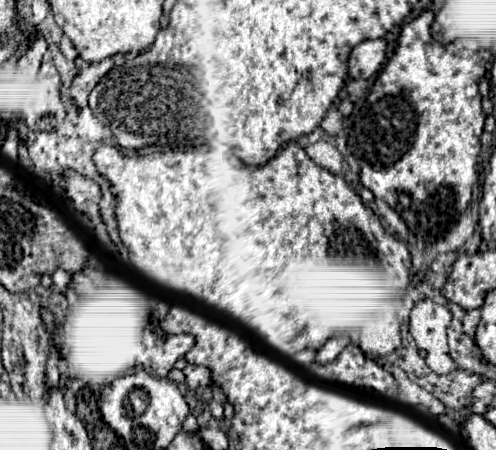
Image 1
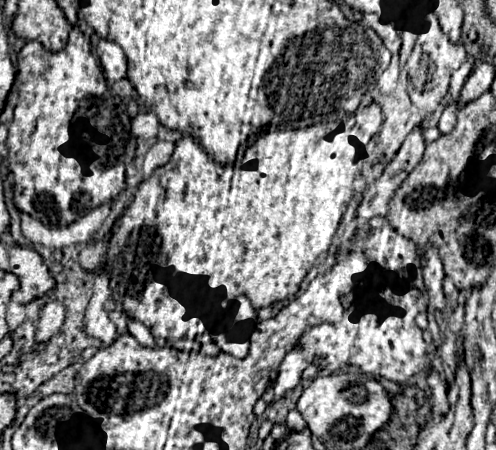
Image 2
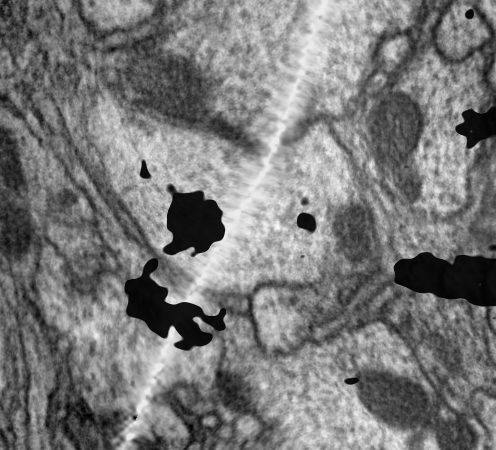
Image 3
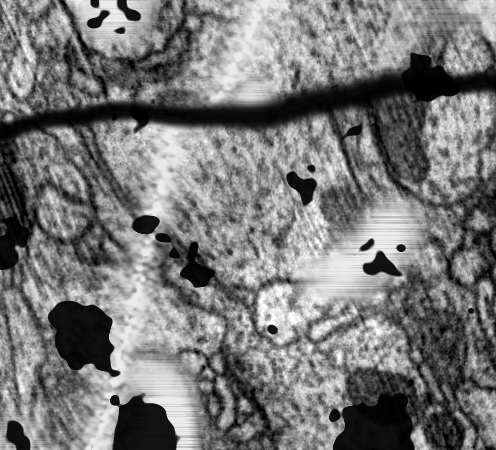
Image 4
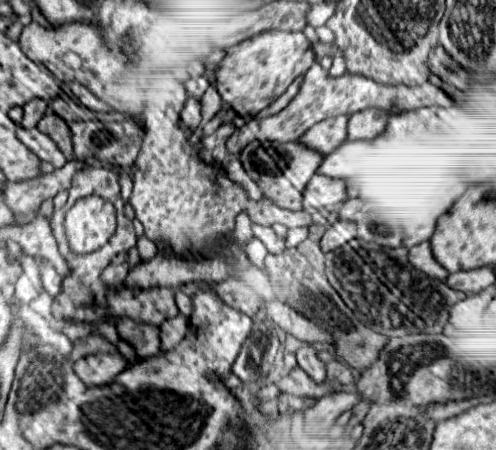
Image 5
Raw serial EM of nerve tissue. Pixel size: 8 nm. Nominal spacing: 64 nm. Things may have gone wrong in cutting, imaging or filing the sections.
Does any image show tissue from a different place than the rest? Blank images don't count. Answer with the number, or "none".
5

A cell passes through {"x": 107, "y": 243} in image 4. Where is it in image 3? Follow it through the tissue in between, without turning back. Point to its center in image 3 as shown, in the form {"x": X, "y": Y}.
{"x": 110, "y": 265}

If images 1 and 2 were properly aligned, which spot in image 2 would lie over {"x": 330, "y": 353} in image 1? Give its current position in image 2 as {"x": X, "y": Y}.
{"x": 149, "y": 345}

